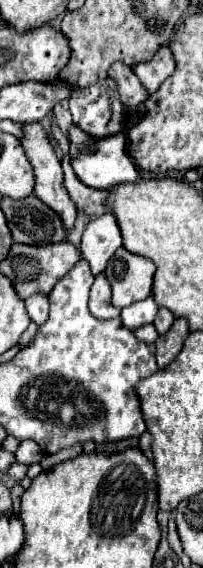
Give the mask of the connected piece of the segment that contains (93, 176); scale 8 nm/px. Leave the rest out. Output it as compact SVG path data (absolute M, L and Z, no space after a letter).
M71 126L71 130L69 130L69 152L71 152L71 162L73 162L73 170L75 170L77 178L91 188L107 190L107 188L119 186L119 184L135 184L141 178L133 158L129 156L129 144L127 144L125 134L113 136L109 140L93 140L85 132Z

